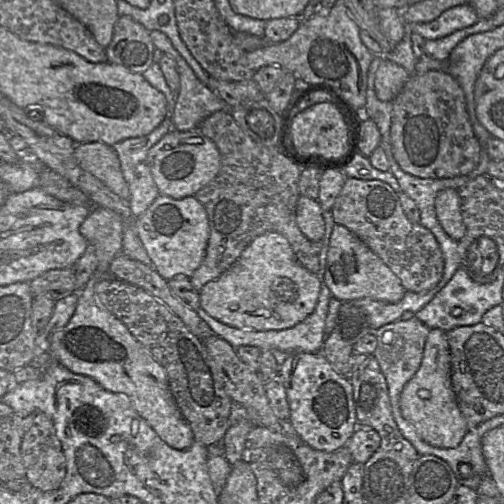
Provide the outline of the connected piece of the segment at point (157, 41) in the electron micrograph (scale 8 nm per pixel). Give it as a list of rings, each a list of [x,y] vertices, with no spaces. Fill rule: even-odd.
[[[152,30],[150,38],[155,48],[169,55],[177,65],[180,87],[175,99],[172,129],[180,132],[197,129],[208,116],[226,110],[226,103],[196,77],[164,33]]]

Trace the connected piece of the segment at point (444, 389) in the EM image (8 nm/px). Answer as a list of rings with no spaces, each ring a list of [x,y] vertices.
[[[439,328],[430,329],[418,371],[404,386],[400,410],[421,438],[437,448],[455,448],[467,432],[467,424],[458,406],[452,387],[451,351],[447,334]]]

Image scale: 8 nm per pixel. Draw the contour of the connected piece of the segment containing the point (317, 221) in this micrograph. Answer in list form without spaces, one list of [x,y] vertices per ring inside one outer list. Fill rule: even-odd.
[[[300,195],[296,206],[296,223],[310,241],[322,241],[325,234],[322,207],[318,200]]]

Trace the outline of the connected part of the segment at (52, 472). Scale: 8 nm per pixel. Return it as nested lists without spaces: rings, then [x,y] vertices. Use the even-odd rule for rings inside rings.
[[[39,412],[23,436],[21,458],[26,481],[42,491],[57,489],[66,473],[66,461],[51,418]]]

